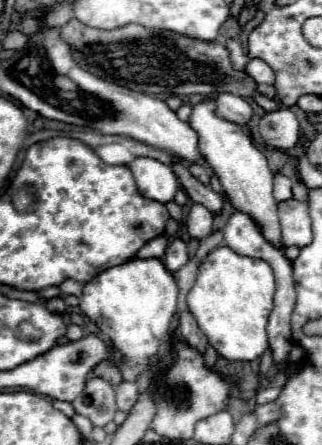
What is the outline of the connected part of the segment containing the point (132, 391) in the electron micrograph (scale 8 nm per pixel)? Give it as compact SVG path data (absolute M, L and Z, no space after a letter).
M122 382L118 388L116 388L116 406L118 410L122 412L130 412L134 402L138 402L140 398L140 388L136 382Z

